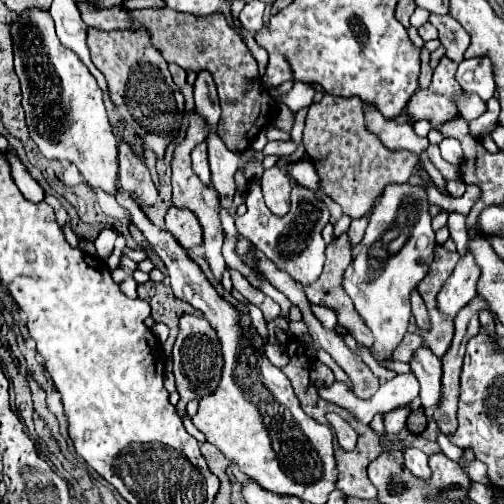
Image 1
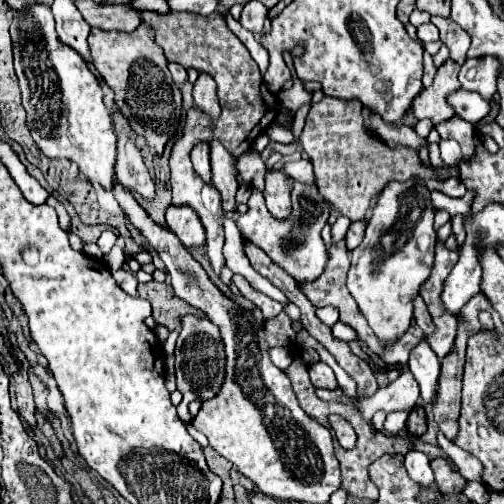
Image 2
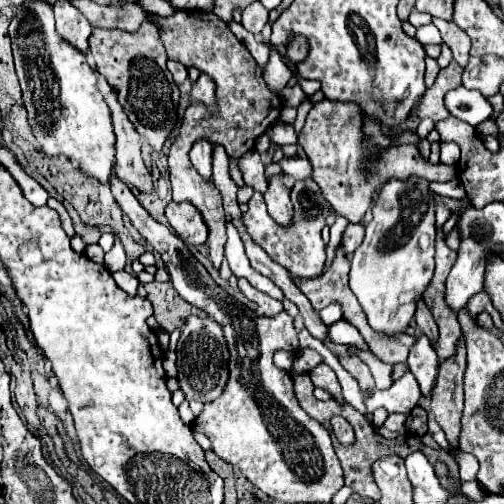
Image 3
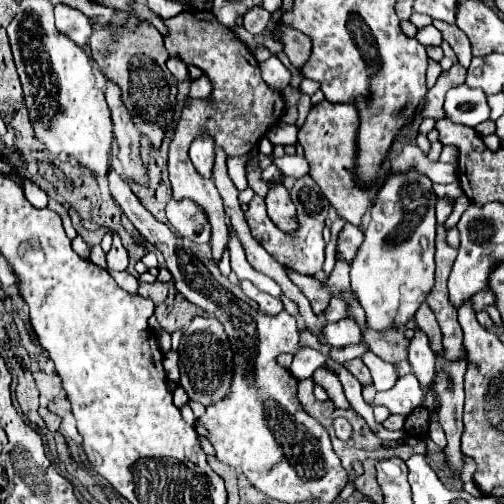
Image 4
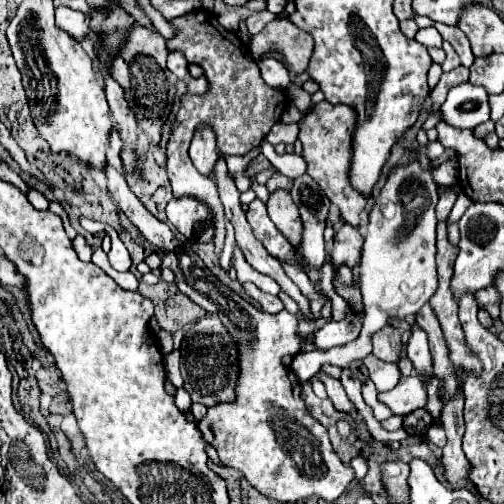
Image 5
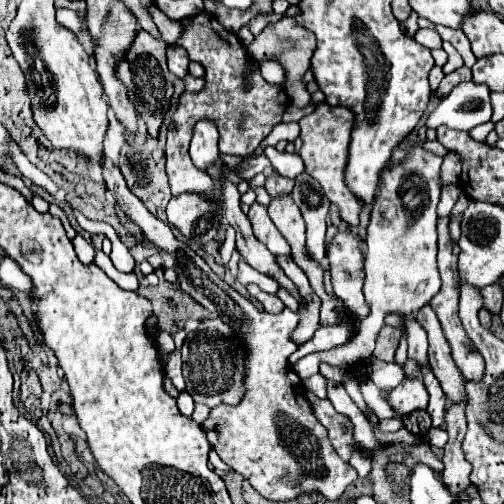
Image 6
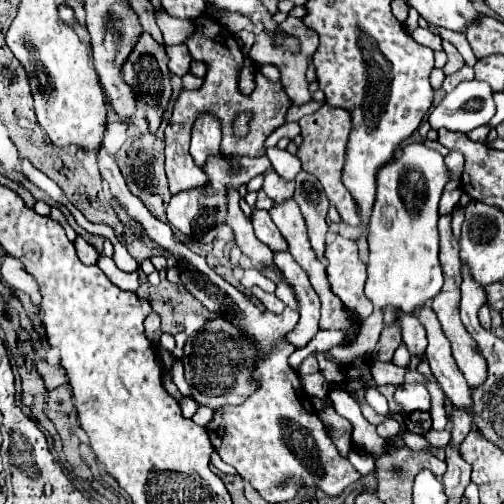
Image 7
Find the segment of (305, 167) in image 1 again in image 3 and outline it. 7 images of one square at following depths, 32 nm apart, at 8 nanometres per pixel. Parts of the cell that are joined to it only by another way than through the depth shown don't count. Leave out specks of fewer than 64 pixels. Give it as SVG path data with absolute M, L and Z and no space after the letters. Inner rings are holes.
M284 156L282 160L278 160L278 164L282 166L282 172L284 174L288 174L288 176L292 176L296 180L304 180L312 172L312 166L308 164L308 160L306 158L300 158L300 156L292 156L292 158Z

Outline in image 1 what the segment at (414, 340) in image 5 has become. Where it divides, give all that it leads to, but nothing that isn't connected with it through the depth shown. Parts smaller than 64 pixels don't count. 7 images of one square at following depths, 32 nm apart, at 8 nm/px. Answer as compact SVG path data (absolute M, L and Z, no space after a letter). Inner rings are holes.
M420 346L412 360L410 360L410 370L420 382L420 400L424 408L436 408L440 400L440 372L442 372L442 362L438 356L432 354L428 346Z

